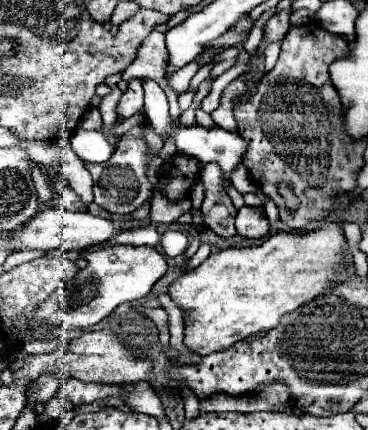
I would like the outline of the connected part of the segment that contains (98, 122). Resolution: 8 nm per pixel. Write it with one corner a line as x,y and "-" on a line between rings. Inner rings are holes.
90,107
90,109
84,113
80,125
82,125
84,129
100,129
100,127
102,127
102,117
100,117
98,109
96,109
96,107

